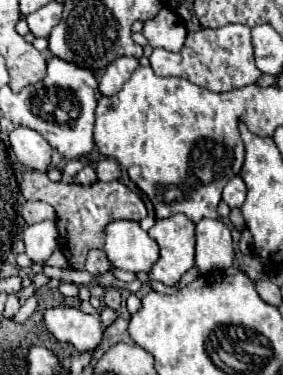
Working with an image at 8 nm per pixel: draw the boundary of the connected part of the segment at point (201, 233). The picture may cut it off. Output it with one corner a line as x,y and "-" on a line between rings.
200,220
196,224
196,266
202,272
226,270
232,266
234,248
230,230
222,220

